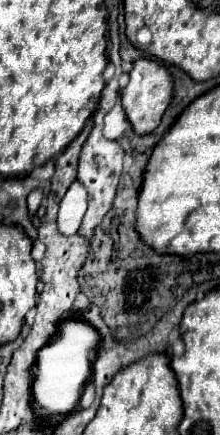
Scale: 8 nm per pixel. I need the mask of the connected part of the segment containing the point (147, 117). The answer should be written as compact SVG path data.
M137 59L133 63L133 71L129 73L129 83L127 87L121 89L121 105L137 135L151 133L161 123L161 117L171 103L171 93L173 93L173 79L161 63L153 59Z

